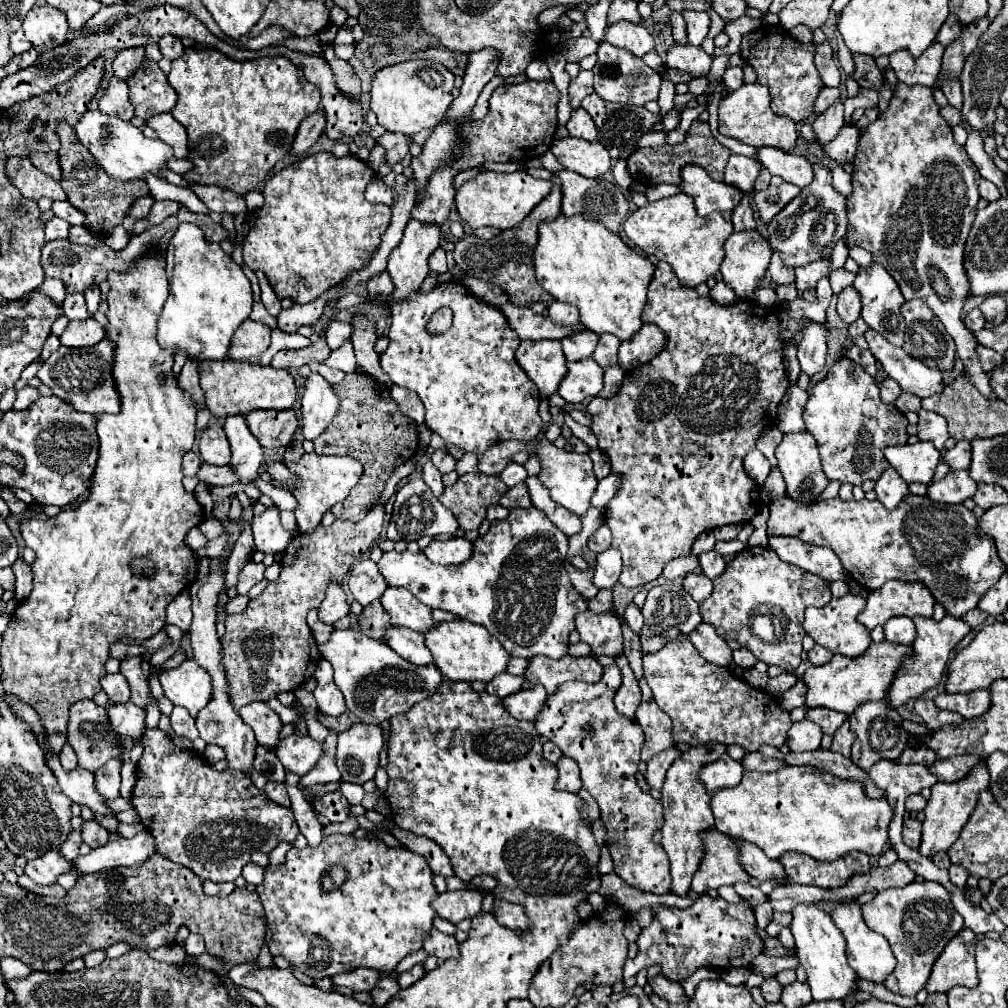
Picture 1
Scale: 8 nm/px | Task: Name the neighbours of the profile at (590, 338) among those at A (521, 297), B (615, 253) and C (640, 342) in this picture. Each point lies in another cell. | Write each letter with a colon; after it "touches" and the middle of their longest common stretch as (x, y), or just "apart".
A: apart
B: touches (592, 331)
C: apart

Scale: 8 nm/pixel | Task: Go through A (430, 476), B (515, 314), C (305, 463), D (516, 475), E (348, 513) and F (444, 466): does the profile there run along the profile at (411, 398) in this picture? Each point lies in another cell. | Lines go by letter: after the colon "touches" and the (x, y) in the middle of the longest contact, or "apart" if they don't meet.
A: apart
B: apart
C: apart
D: apart
E: touches (399, 407)
F: apart

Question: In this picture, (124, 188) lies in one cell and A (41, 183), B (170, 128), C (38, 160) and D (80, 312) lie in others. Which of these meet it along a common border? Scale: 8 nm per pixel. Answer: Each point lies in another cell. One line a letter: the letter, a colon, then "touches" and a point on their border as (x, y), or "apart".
A: touches (63, 190)
B: apart
C: touches (60, 167)
D: apart

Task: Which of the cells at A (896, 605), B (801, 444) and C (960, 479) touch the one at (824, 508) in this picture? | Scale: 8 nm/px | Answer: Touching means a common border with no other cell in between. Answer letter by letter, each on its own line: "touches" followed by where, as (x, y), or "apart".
A: touches (908, 582)
B: touches (798, 501)
C: touches (942, 501)

